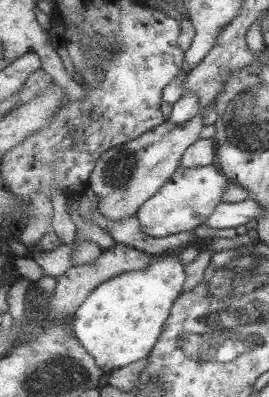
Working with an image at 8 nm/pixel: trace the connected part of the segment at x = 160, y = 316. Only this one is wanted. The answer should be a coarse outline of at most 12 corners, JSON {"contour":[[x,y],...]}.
{"contour":[[181,252],[110,279],[75,336],[108,373],[155,351],[187,266]]}

